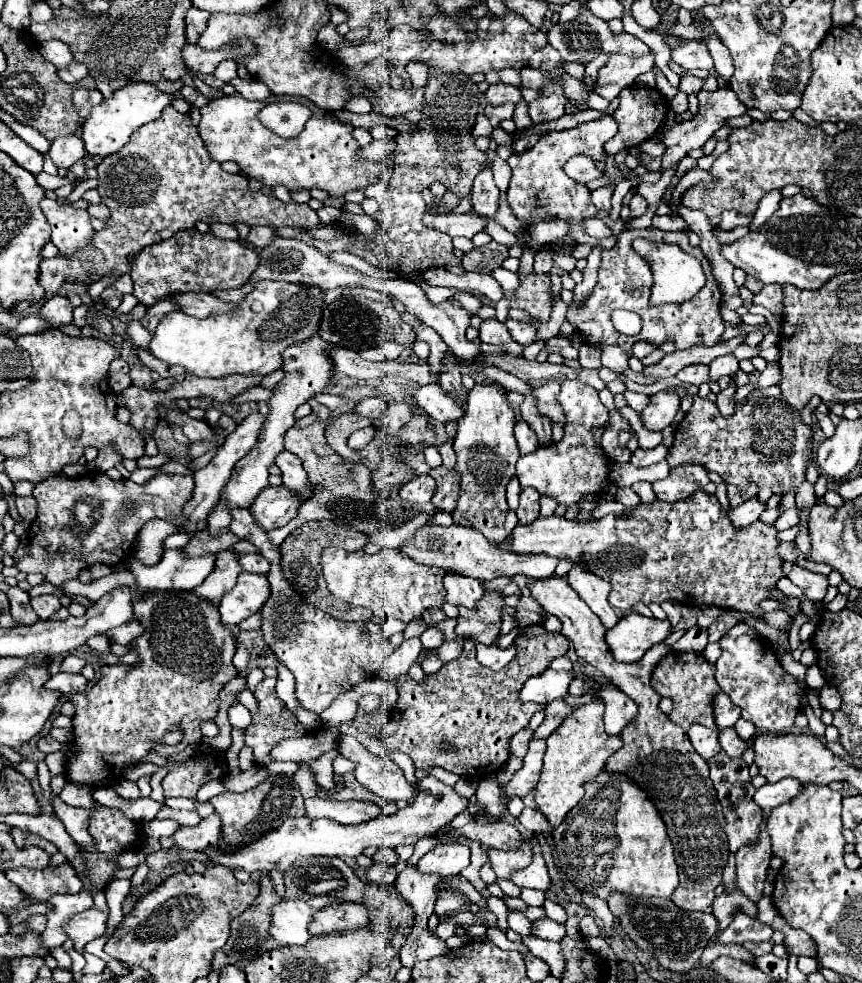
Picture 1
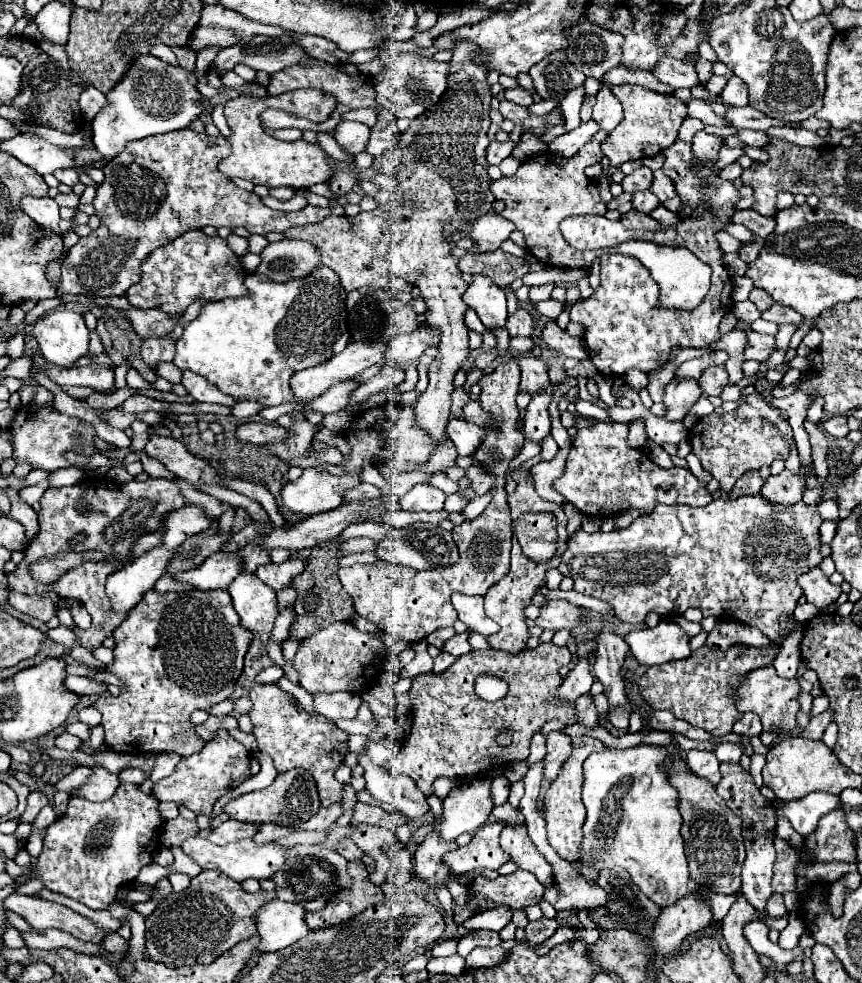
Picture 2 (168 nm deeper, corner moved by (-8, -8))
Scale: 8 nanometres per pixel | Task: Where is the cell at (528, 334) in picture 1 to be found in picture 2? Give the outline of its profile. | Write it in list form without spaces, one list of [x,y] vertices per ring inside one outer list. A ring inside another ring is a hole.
[[[519,309],[517,313],[509,315],[507,319],[507,331],[511,337],[529,337],[533,331],[533,319],[525,309]]]

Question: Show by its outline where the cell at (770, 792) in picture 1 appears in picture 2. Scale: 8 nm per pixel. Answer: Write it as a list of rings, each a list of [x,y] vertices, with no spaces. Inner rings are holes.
[[[809,793],[797,801],[777,801],[775,817],[787,817],[797,833],[809,835],[817,827],[817,821],[839,805],[841,803],[837,795]]]

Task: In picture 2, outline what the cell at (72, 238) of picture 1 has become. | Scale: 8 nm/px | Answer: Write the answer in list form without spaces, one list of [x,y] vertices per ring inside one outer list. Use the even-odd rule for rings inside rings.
[[[25,197],[21,201],[21,207],[31,219],[41,223],[43,227],[53,229],[57,235],[61,235],[61,229],[59,229],[59,205],[51,197],[43,197],[43,199]]]

